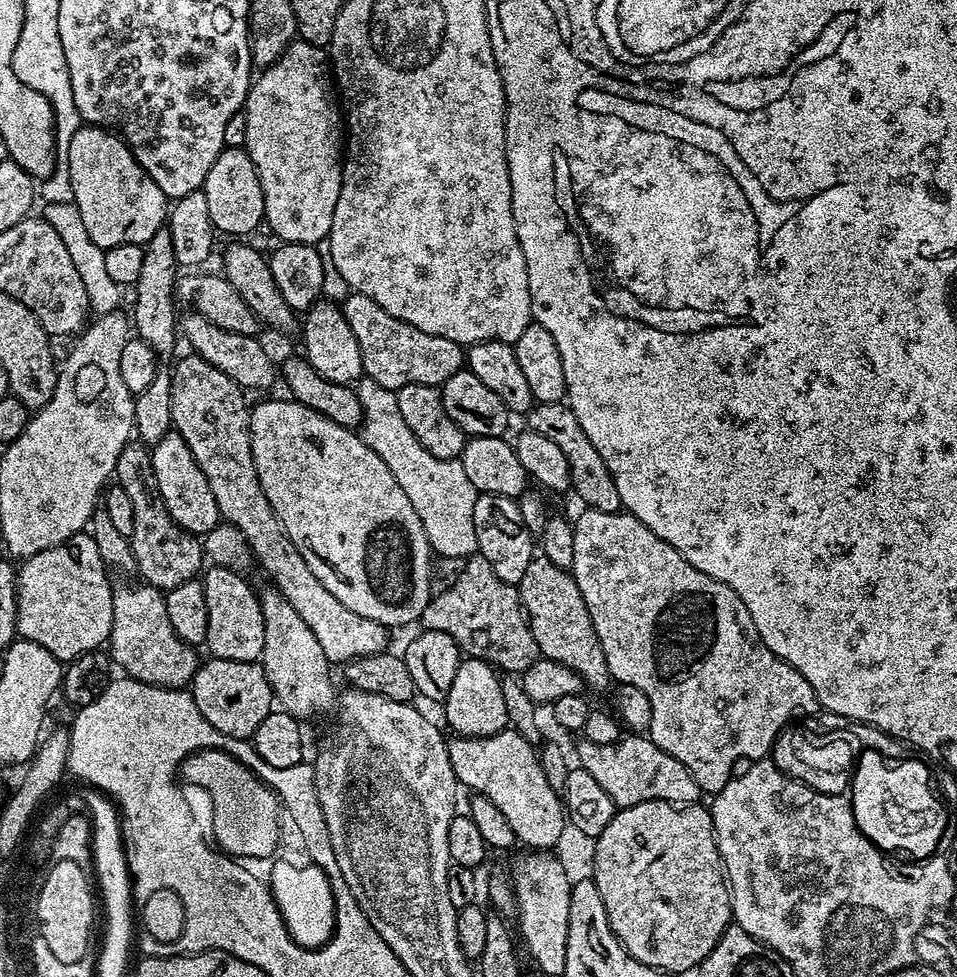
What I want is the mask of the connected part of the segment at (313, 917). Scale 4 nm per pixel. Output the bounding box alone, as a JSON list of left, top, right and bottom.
[270,859,336,948]

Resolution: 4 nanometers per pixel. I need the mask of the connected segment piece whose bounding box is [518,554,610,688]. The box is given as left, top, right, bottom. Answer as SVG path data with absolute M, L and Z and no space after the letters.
M542 554L533 555L526 574L522 574L518 585L520 602L528 616L528 625L534 642L540 647L545 660L562 662L579 674L581 681L592 688L604 688L610 684L606 654L602 654L602 642L594 634L594 622L590 622L590 610L578 590L578 582L569 569L554 566L550 558Z

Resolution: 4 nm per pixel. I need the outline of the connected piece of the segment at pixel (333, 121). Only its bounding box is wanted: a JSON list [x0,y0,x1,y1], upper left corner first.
[242,39,346,245]

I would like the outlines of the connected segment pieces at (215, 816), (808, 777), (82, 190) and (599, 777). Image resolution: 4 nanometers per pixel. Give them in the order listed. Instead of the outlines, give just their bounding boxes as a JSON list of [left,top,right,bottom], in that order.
[[182,748,282,860],[770,726,862,796],[69,126,170,249],[576,735,702,809]]

